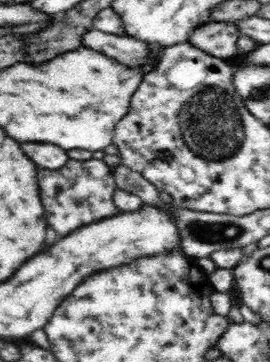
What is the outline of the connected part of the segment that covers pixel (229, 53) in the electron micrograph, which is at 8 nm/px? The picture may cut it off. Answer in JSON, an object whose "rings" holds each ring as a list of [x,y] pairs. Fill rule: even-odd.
{"rings":[[[233,22],[201,23],[193,31],[188,39],[201,51],[227,61],[237,56],[237,39],[241,38],[242,33]]]}

